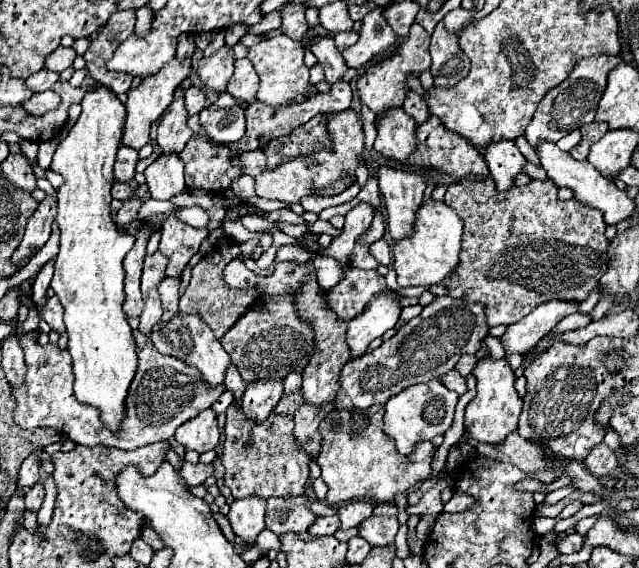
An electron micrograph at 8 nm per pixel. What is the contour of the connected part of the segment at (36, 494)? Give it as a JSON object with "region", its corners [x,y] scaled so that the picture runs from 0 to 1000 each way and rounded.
{"region":[[[56,850],[38,875],[41,896],[44,900],[59,900],[63,889],[66,889],[66,879],[69,879],[69,857],[66,857],[66,850]]]}

